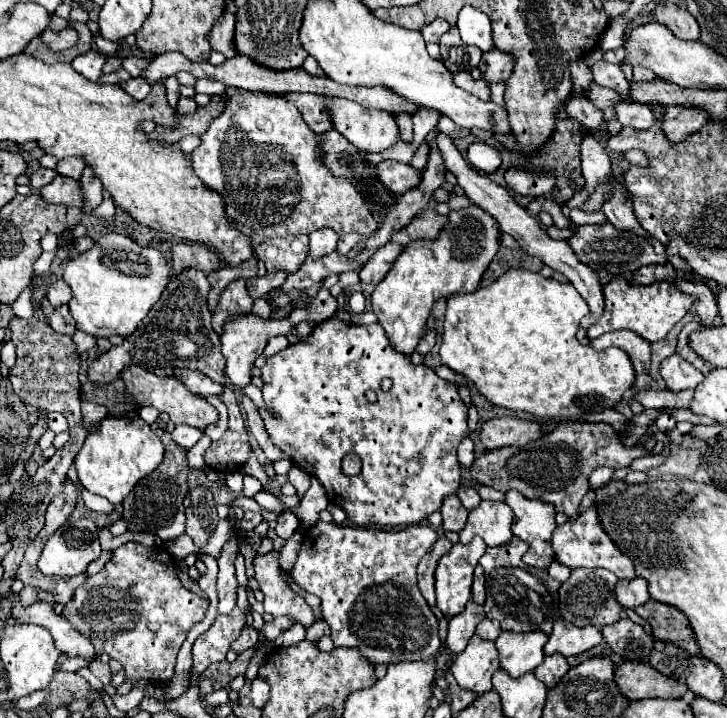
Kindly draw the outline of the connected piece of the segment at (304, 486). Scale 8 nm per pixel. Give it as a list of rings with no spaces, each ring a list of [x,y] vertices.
[[[292,466],[292,470],[286,476],[288,476],[288,482],[296,488],[296,496],[298,496],[298,502],[300,502],[302,496],[304,496],[304,492],[310,488],[310,474],[304,472],[298,466]]]

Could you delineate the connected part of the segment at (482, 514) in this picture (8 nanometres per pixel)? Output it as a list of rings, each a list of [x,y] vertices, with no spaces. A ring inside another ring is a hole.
[[[482,502],[470,512],[464,530],[460,532],[460,542],[468,544],[474,536],[482,536],[486,546],[504,546],[512,538],[512,510],[506,502]]]

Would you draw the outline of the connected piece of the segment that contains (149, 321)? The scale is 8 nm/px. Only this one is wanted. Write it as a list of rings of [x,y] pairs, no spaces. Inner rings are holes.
[[[184,270],[184,274],[174,276],[166,290],[162,292],[162,298],[152,306],[148,316],[142,320],[142,326],[136,328],[134,334],[124,338],[120,346],[112,346],[104,356],[94,360],[90,368],[86,370],[88,380],[94,386],[102,386],[108,382],[114,382],[124,368],[128,366],[142,366],[146,370],[164,368],[174,370],[174,366],[200,370],[214,382],[226,384],[224,366],[226,360],[222,356],[222,344],[220,338],[216,338],[216,332],[210,324],[208,314],[208,280],[206,274],[200,274],[200,270]]]

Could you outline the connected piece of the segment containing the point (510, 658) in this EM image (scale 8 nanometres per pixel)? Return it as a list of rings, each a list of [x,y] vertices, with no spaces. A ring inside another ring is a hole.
[[[502,632],[496,640],[496,648],[500,654],[500,668],[506,670],[512,678],[524,676],[532,672],[544,660],[544,644],[548,636],[544,632]]]

